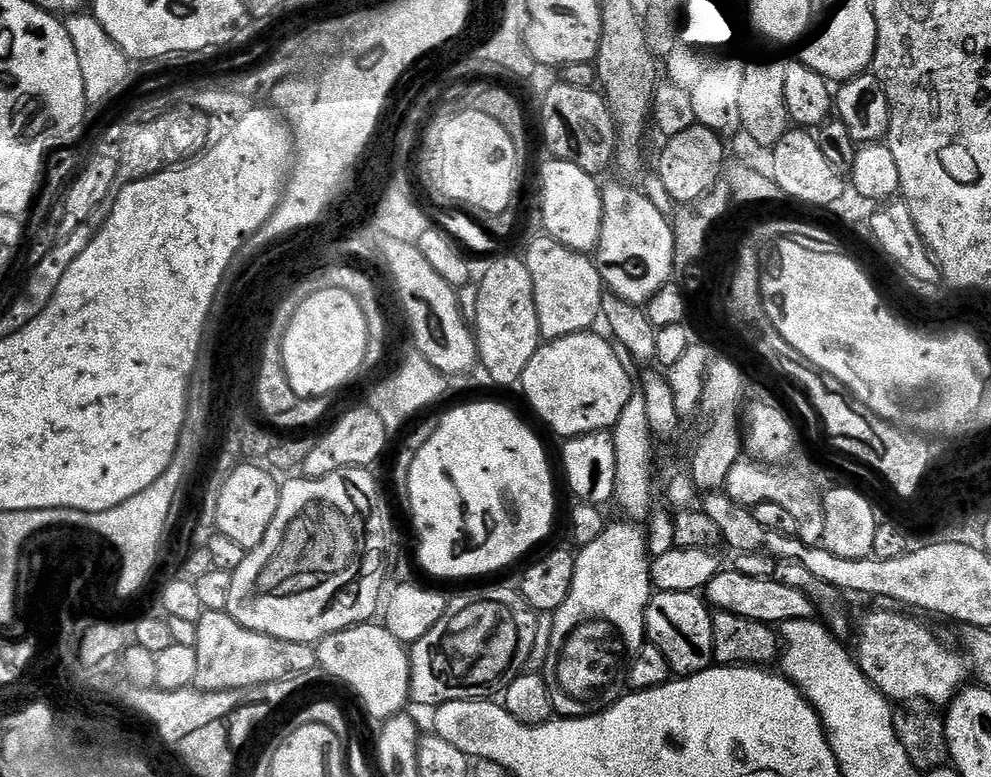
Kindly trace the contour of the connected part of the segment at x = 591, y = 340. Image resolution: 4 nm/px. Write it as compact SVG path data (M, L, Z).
M589 330L541 343L522 374L519 387L524 388L529 406L560 438L615 429L622 410L626 410L626 402L630 402L634 394L633 373L618 362L616 344L604 336Z

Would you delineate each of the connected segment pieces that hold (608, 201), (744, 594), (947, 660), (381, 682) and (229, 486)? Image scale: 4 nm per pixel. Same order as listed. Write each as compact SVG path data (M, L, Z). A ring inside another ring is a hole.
M604 184L600 193L602 198L602 226L596 243L594 263L604 279L605 289L609 293L624 299L628 303L646 306L656 294L661 292L673 279L672 272L677 271L674 262L674 230L672 220L660 213L660 208L648 196L643 196L636 188L627 188L624 184Z
M720 570L706 587L706 600L713 609L729 612L754 622L762 622L769 626L779 626L787 620L813 619L813 597L798 590L794 586L786 586L775 578L748 572L726 572Z
M868 612L857 628L855 625L854 636L855 632L857 664L872 685L893 702L904 700L900 702L947 706L969 683L969 661L959 651L956 653L954 649L947 648L926 625L900 612Z
M380 622L355 624L341 632L330 634L318 645L318 664L336 680L360 695L364 708L376 719L383 722L405 711L404 703L410 700L410 666L405 645L400 644Z
M239 463L221 486L215 531L230 538L230 542L238 542L238 546L242 546L245 550L258 546L258 542L266 538L270 522L274 522L274 514L278 514L281 481L275 478L277 479L267 467L259 463Z

